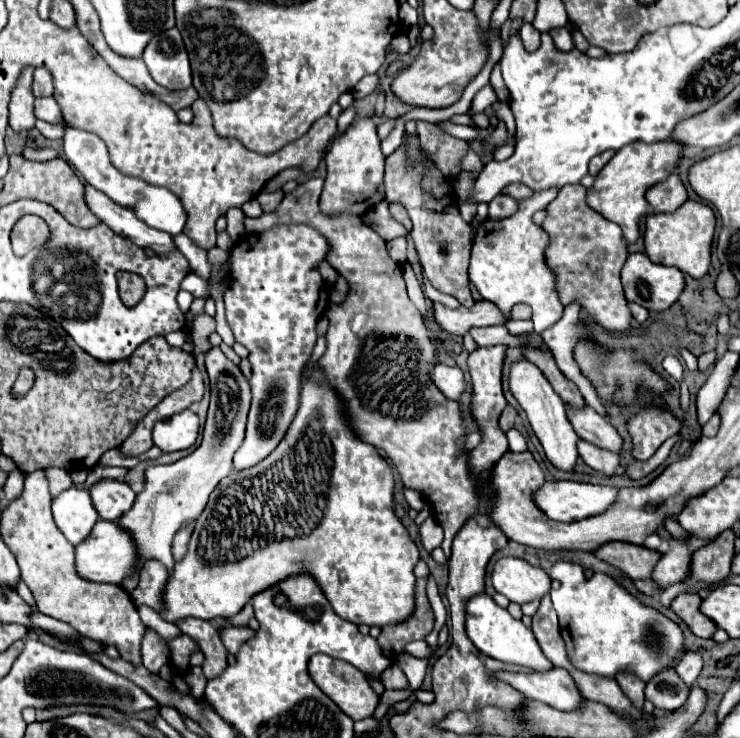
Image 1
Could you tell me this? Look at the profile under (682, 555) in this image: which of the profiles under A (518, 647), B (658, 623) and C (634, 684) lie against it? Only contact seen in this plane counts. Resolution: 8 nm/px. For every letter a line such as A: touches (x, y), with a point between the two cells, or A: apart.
A: apart
B: apart
C: apart

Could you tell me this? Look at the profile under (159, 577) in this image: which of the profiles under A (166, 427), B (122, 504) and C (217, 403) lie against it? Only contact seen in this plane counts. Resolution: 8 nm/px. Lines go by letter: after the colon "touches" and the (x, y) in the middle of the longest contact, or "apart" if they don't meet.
A: apart
B: apart
C: touches (160, 562)

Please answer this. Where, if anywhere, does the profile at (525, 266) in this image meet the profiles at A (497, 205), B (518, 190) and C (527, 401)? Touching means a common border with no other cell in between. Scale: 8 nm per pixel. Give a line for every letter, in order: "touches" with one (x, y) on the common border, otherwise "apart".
A: touches (507, 216)
B: touches (528, 197)
C: apart

